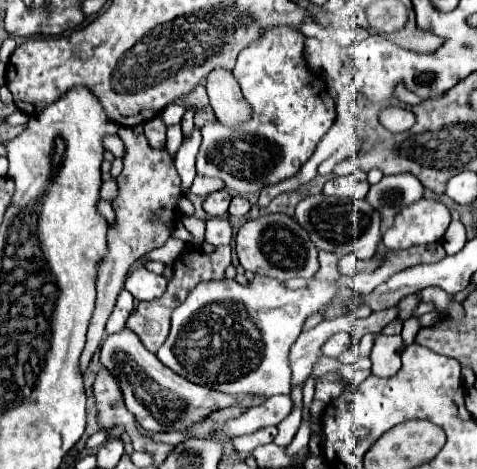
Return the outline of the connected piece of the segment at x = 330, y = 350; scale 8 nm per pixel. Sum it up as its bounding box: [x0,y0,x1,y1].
[323,333,351,359]

